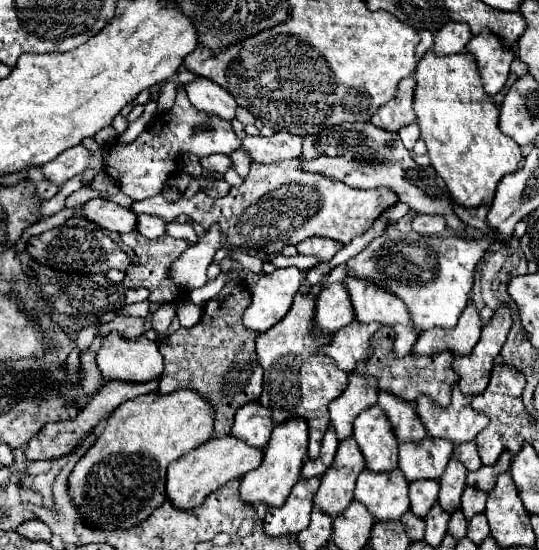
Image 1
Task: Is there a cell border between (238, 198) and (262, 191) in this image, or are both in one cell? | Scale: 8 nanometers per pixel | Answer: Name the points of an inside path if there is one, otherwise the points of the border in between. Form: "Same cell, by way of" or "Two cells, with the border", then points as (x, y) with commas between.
Same cell, by way of (241, 203)

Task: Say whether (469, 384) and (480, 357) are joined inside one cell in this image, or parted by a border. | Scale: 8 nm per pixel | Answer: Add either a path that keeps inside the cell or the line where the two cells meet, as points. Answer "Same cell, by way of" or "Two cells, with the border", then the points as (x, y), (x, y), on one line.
Same cell, by way of (469, 368)

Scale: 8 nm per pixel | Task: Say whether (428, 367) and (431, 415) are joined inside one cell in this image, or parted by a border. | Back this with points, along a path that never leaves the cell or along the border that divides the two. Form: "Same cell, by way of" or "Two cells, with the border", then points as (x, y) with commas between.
Two cells, with the border (415, 402), (421, 394), (426, 394), (438, 405), (442, 407), (448, 406), (451, 401), (452, 387), (457, 384)

